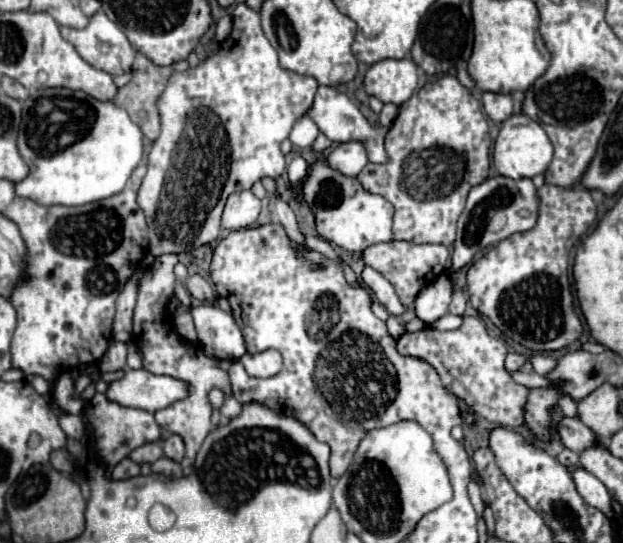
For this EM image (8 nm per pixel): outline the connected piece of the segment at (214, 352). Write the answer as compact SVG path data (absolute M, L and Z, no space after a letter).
M200 305L190 311L198 333L198 343L208 357L236 361L246 353L242 331L230 313L224 313L216 305Z

